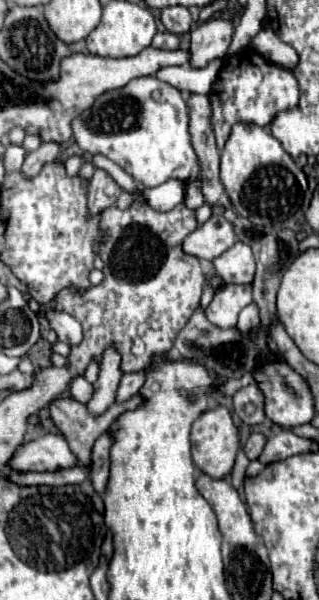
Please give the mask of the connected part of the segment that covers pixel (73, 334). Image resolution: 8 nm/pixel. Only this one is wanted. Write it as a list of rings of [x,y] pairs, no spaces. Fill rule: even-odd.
[[[47,310],[47,318],[49,318],[51,328],[57,332],[61,342],[65,342],[69,346],[77,346],[83,340],[83,328],[73,316],[69,316],[65,312]]]

